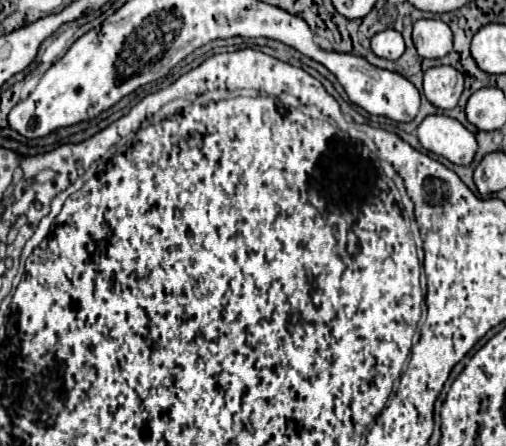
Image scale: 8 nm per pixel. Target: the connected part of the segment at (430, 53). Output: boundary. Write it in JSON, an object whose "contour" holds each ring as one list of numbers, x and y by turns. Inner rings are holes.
{"contour":[[419,19,413,25,413,43,421,57,439,59,453,49,453,35,439,19]]}

